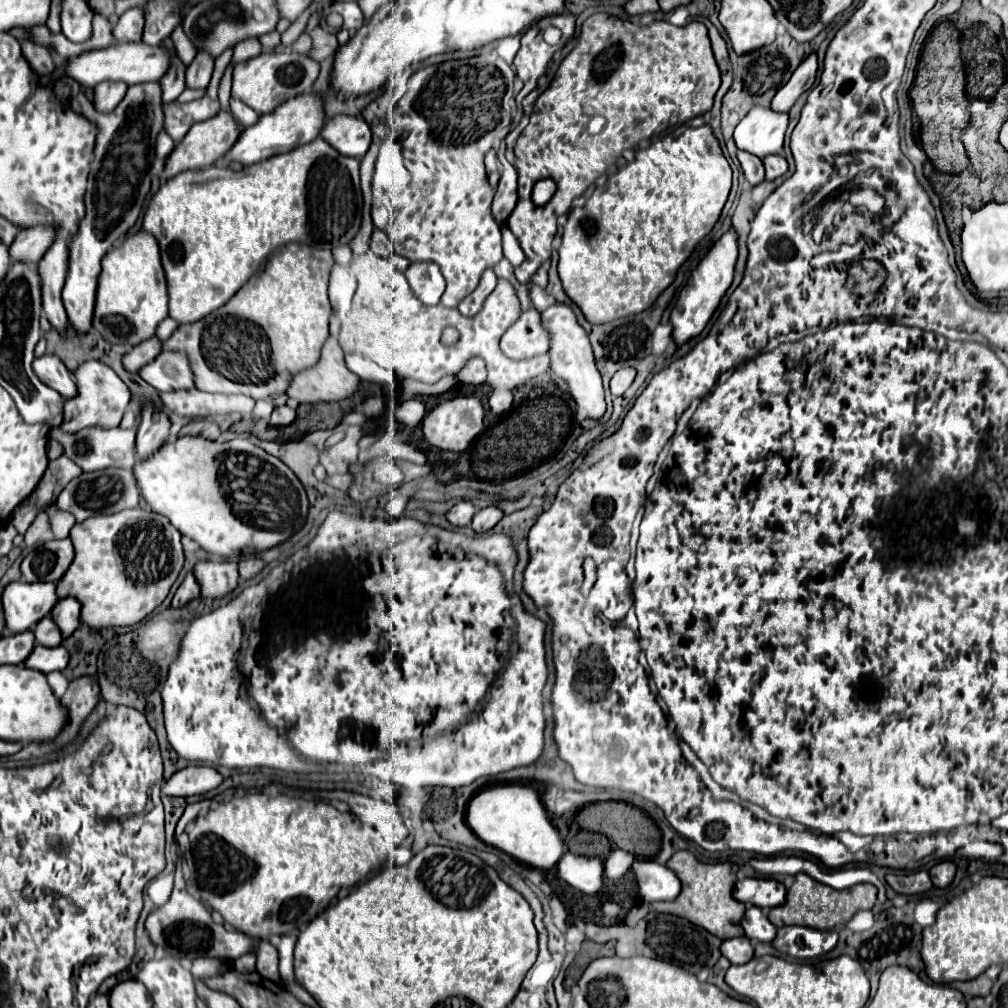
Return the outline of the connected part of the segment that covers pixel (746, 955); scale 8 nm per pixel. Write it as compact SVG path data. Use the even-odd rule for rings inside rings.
M728 938L720 946L722 956L726 956L732 964L746 964L754 958L754 948L748 938Z

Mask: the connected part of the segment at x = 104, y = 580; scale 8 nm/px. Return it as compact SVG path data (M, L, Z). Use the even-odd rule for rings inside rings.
M142 508L122 510L112 516L94 516L80 524L74 524L70 530L70 540L74 544L76 556L64 578L56 582L56 594L60 600L72 596L80 602L80 622L86 624L92 632L98 632L102 628L138 624L164 602L184 566L180 532L170 524L166 516Z

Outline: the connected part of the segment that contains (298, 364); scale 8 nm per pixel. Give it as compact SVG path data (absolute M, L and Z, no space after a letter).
M286 244L276 248L264 262L262 270L252 274L228 304L194 324L180 324L172 336L162 342L162 350L178 350L186 354L198 390L244 394L254 400L284 394L298 372L312 368L312 364L318 362L322 344L328 338L328 276L332 264L330 250L312 248L308 244Z

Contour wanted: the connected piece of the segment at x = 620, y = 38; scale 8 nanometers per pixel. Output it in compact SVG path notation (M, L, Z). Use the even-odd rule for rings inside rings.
M598 12L598 14L590 16L590 18L584 22L584 26L582 26L582 34L580 34L578 46L562 60L562 64L560 64L556 76L552 78L550 86L548 86L546 92L534 102L534 110L532 110L530 122L528 122L528 126L522 130L520 138L516 140L516 146L514 146L514 168L516 168L516 172L518 172L518 204L516 204L516 210L512 212L512 216L508 218L508 226L510 226L510 230L514 232L514 236L520 240L520 246L522 246L522 250L524 250L524 254L526 254L526 260L516 268L516 278L518 278L518 282L520 282L520 284L528 284L530 278L532 278L532 274L542 266L542 262L550 258L550 254L552 254L552 240L554 240L554 236L556 236L556 220L558 220L560 214L566 214L566 212L570 210L574 198L582 196L582 194L586 192L586 188L588 188L590 184L594 184L594 180L596 180L598 176L602 176L610 164L616 164L624 150L638 146L640 140L648 140L648 138L652 138L652 136L656 136L656 134L660 134L660 132L664 132L664 130L670 128L670 126L686 124L688 120L692 120L692 118L702 116L704 112L708 112L708 110L712 108L712 102L714 102L714 96L716 96L718 88L720 88L720 72L718 72L718 66L716 66L716 60L714 60L714 54L712 54L712 48L710 48L708 30L706 30L706 26L704 26L702 22L690 22L690 24L686 24L686 26L682 26L682 28L672 26L670 22L652 22L652 24L648 24L648 26L636 26L636 24L632 24L630 20L620 20L620 18L616 18L616 16L612 16L612 14L606 14L606 12ZM592 116L602 116L602 118L606 118L604 130L600 130L600 132L594 134L594 136L588 132L588 120L590 120ZM542 178L552 178L552 180L556 182L556 194L552 196L552 200L550 200L548 204L536 206L536 204L532 202L530 194L532 194L534 184L536 184L538 180L542 180Z

